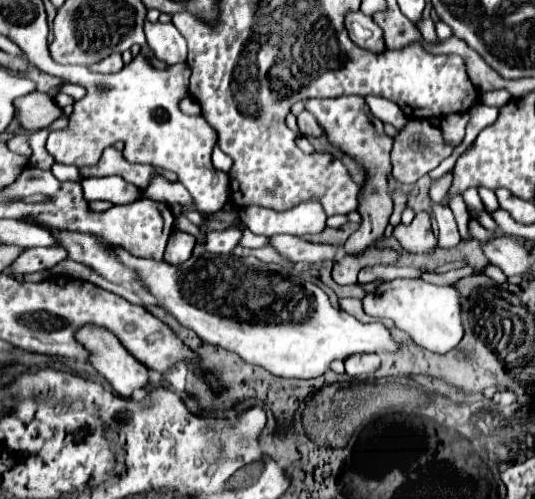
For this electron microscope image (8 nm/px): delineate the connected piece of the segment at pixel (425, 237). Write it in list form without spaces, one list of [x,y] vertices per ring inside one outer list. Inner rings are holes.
[[[417,213],[409,225],[397,225],[393,237],[409,253],[431,253],[437,247],[437,237],[431,231],[429,213]]]

